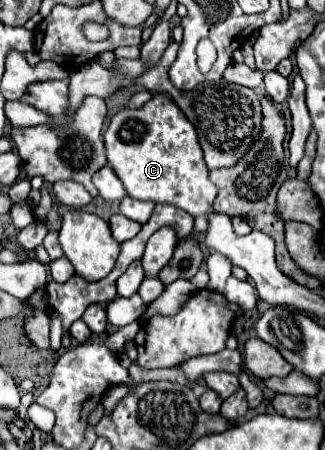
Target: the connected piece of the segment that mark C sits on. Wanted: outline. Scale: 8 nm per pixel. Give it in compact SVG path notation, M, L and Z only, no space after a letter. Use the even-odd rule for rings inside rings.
M155 94L143 108L131 110L123 108L113 118L105 132L105 148L107 148L107 164L115 170L119 180L123 182L127 194L137 200L151 200L155 204L173 204L183 208L191 216L205 214L215 200L217 188L209 180L209 170L203 162L203 150L197 140L197 132L193 124L185 118L181 108L167 96Z

